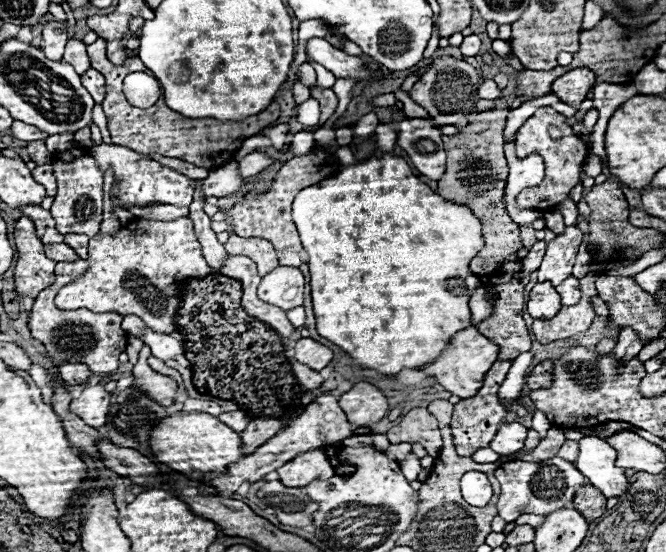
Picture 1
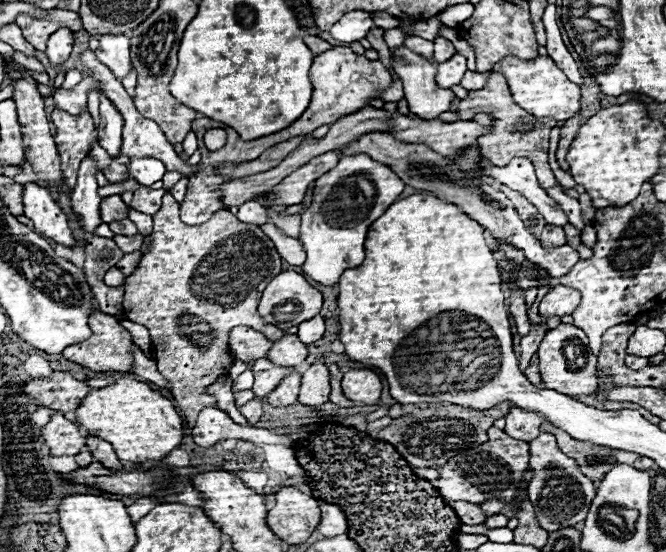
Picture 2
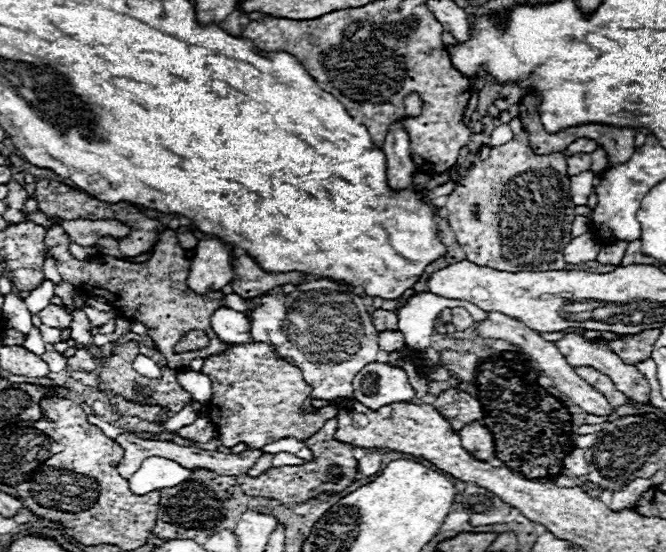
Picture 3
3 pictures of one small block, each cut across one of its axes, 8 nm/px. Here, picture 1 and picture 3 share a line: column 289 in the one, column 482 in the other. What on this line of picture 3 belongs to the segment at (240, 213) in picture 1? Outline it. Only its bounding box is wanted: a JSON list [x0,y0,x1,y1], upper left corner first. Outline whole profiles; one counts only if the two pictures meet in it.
[446,132,576,272]

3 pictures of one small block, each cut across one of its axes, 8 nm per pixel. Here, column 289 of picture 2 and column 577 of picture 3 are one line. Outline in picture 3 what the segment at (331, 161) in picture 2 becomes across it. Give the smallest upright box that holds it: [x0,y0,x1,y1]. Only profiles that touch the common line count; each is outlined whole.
[570,172,592,206]

